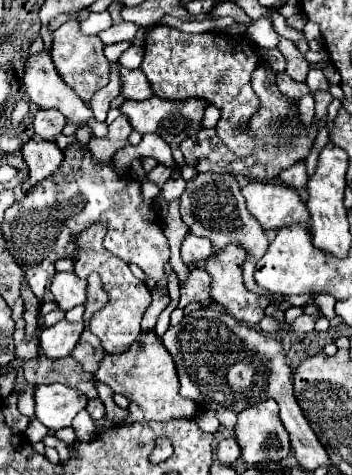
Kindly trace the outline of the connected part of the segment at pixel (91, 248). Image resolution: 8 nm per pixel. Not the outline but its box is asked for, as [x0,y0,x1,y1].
[74,223,152,353]

